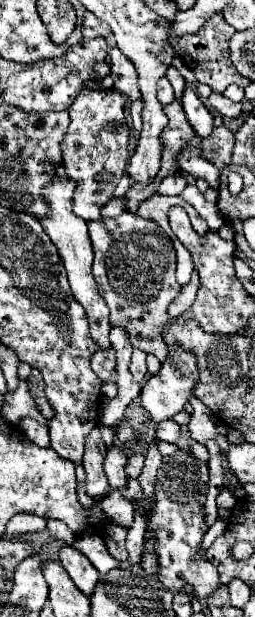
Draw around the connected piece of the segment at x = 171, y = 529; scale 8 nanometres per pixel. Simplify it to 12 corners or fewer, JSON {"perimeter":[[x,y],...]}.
{"perimeter":[[165,455],[155,477],[157,577],[199,599],[219,587],[201,551],[207,463]]}

